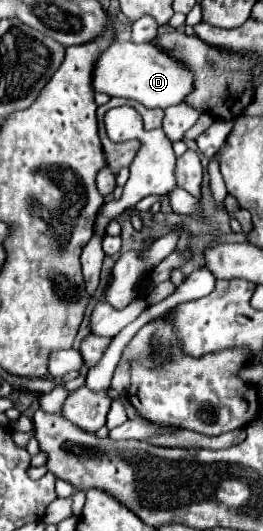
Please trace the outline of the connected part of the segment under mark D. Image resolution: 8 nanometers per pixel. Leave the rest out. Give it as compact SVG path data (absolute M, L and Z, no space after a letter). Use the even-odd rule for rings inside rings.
M112 42L108 50L94 62L94 92L108 96L130 98L146 108L168 108L180 104L192 90L192 72L180 62L174 62L158 46L134 44L134 42Z

